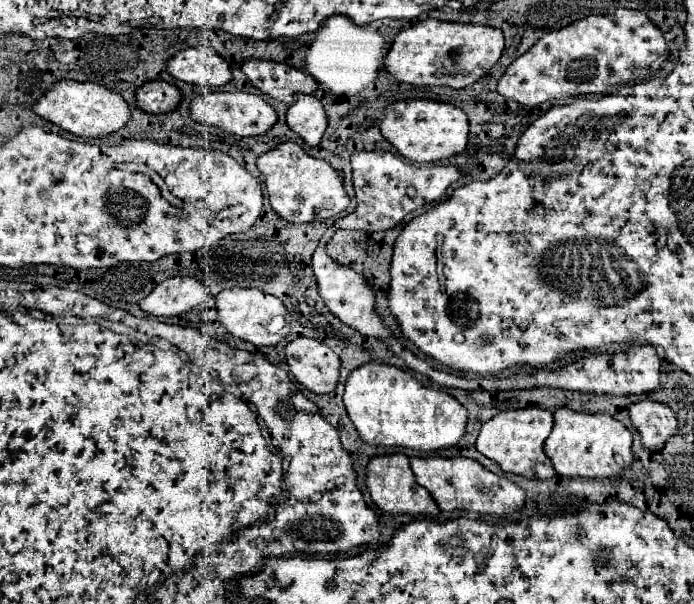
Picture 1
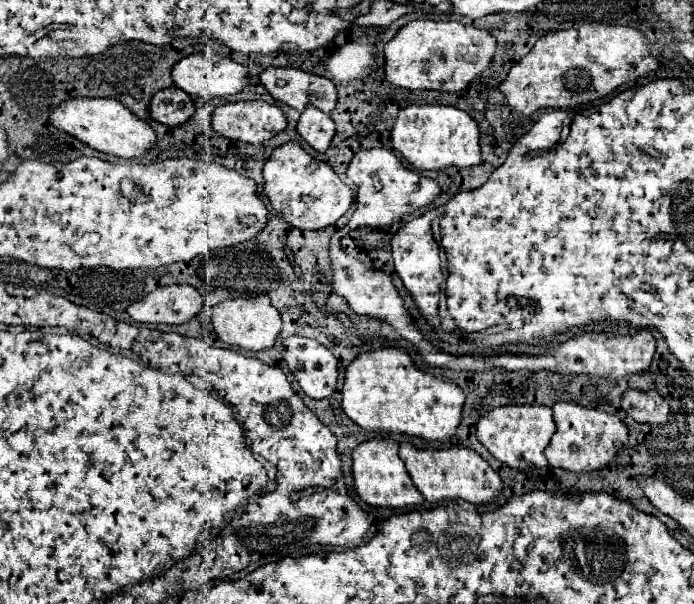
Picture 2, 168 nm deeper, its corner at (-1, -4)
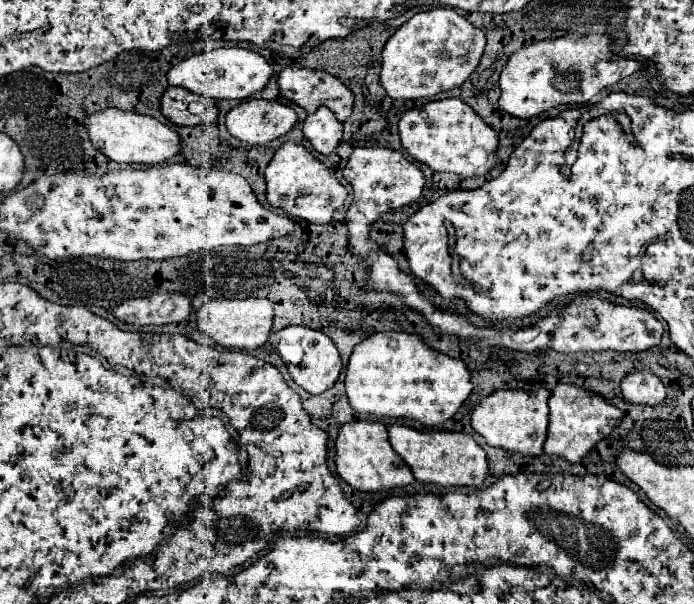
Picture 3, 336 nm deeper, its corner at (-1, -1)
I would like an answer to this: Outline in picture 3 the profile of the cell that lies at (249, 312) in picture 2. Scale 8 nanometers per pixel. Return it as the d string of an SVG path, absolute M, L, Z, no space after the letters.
M220 299L206 303L198 311L198 329L226 349L258 349L268 341L272 317L272 303L268 299Z

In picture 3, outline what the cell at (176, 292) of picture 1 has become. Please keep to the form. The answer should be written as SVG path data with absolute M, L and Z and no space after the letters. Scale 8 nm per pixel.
M156 293L142 299L128 299L114 307L112 315L132 325L180 323L190 315L190 299L180 293Z

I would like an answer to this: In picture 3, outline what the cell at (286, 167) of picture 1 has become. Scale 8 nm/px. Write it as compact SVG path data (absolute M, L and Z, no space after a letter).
M284 143L272 157L266 167L266 199L272 207L280 207L288 211L292 217L306 219L308 223L326 225L332 221L332 213L342 207L346 199L344 185L330 173L330 169L320 163L304 145L300 143Z

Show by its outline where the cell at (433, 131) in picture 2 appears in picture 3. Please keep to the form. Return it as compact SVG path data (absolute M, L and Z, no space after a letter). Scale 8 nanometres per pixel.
M460 99L430 101L420 109L406 111L398 123L402 147L434 171L450 171L460 177L478 177L498 163L498 133L484 123L472 107Z

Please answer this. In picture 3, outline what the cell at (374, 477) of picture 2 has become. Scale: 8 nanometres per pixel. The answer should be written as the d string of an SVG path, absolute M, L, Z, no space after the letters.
M352 421L352 423L344 423L338 429L336 471L348 485L352 485L354 489L360 489L360 491L404 487L414 481L408 465L404 465L400 455L390 447L386 425L382 425L378 421Z

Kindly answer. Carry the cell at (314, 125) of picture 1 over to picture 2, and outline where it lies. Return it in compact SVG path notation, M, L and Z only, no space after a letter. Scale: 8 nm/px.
M308 106L302 112L296 130L316 152L324 152L328 148L332 136L336 134L336 126L334 126L332 118L324 112L320 112L320 108L316 108L316 106Z

